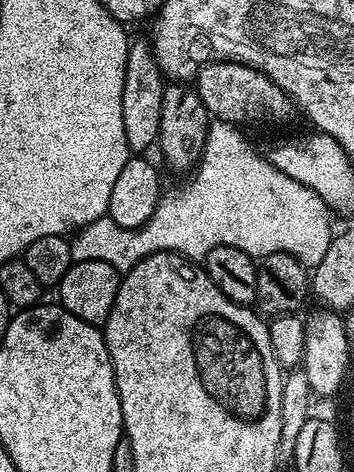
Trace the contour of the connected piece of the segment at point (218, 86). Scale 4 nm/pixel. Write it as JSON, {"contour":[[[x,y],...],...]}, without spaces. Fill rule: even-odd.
{"contour":[[[212,61],[208,65],[203,65],[195,75],[194,88],[209,114],[215,120],[229,121],[237,127],[245,127],[244,125],[280,125],[283,121],[290,120],[292,113],[294,114],[292,98],[286,91],[282,91],[282,87],[278,87],[278,83],[274,83],[262,71],[237,61]]]}

